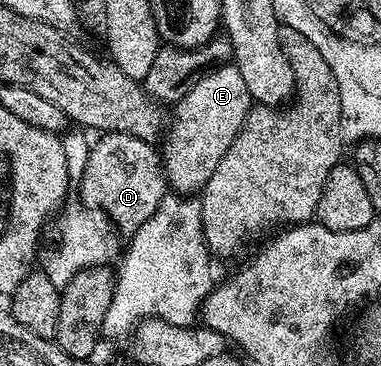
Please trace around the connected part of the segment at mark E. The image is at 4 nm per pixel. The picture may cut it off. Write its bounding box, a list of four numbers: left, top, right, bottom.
[162,63,254,194]

